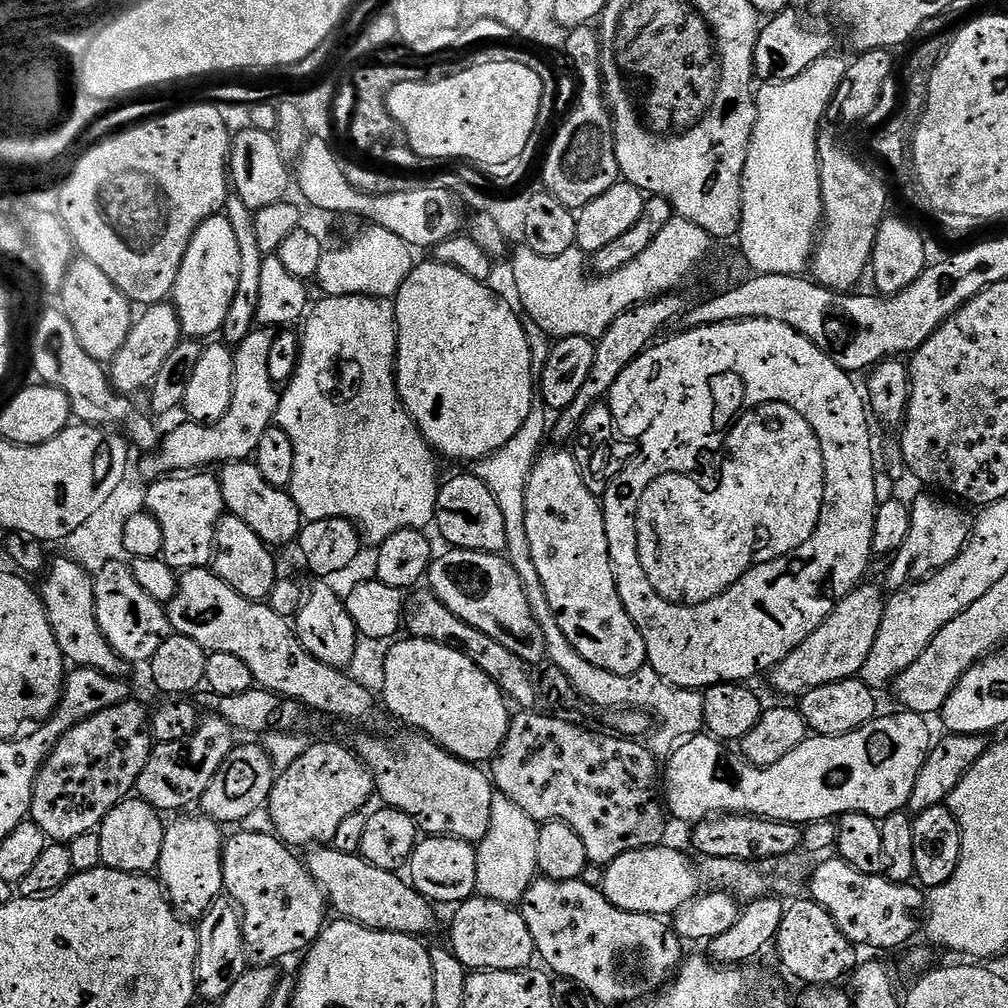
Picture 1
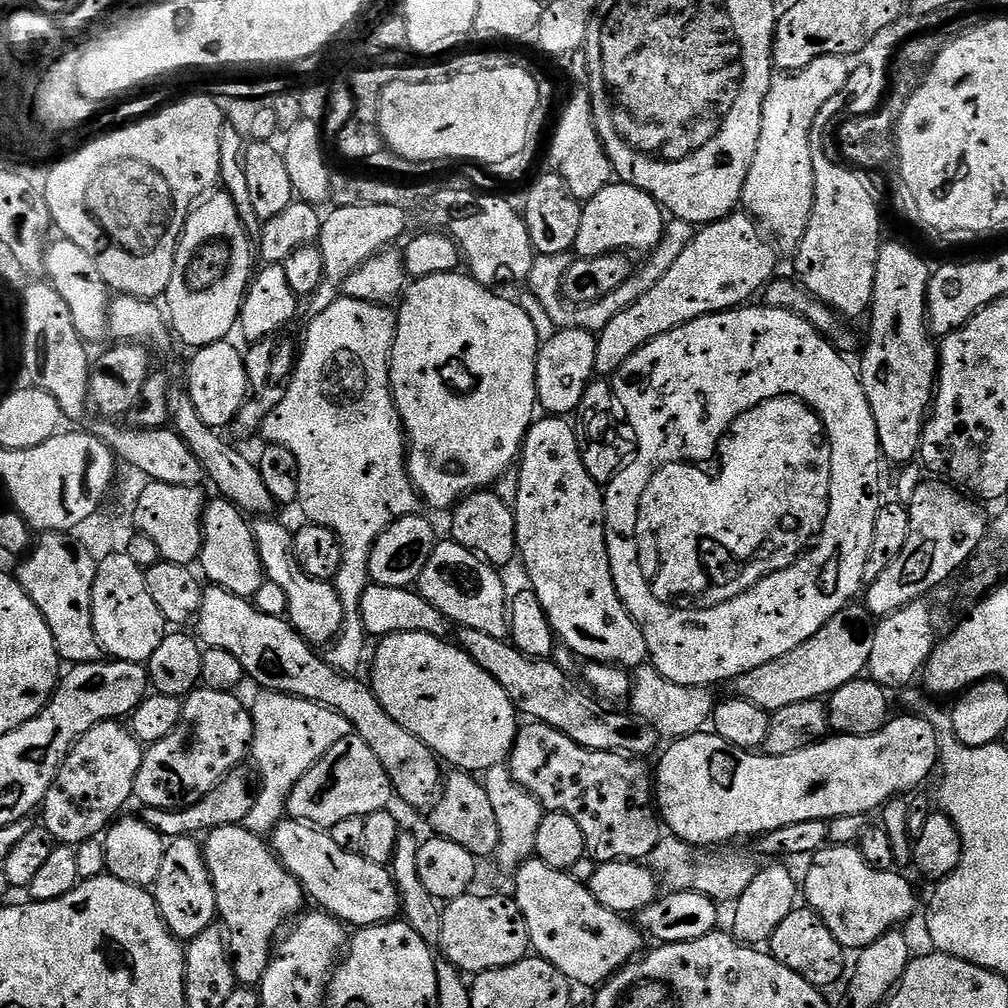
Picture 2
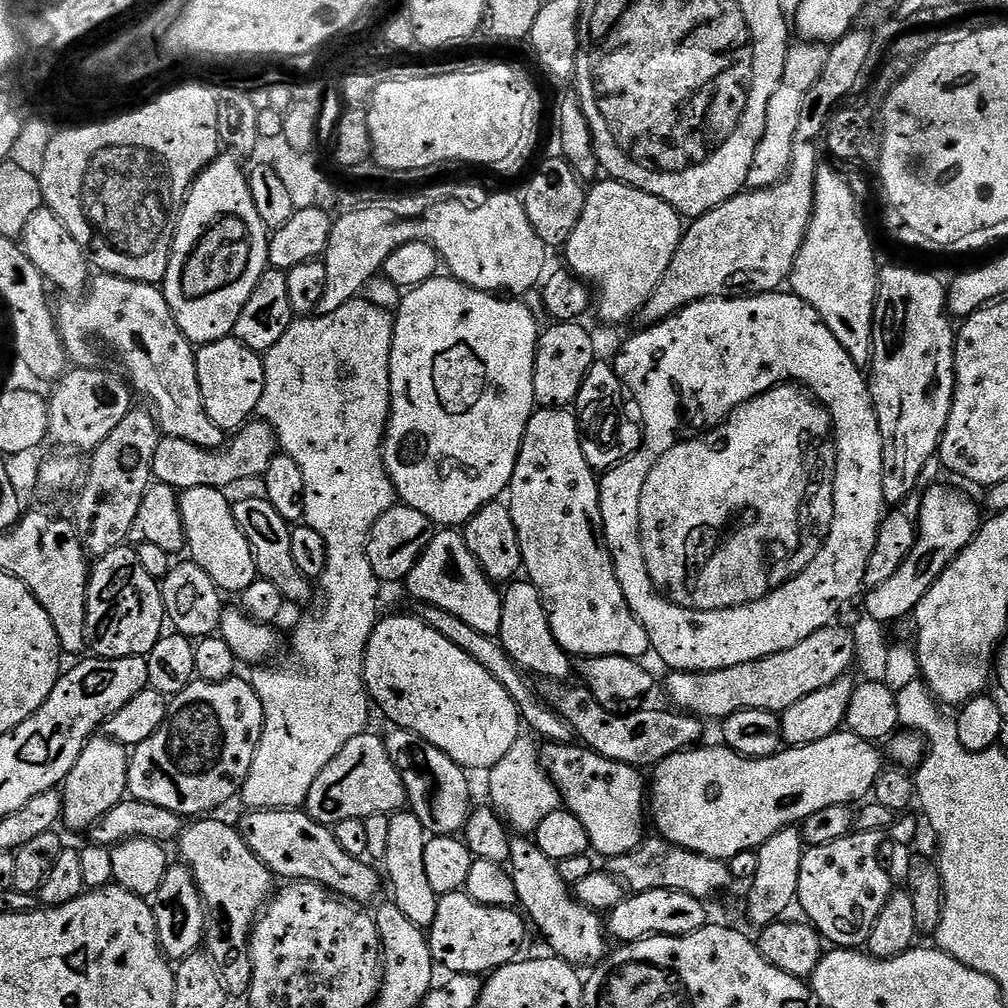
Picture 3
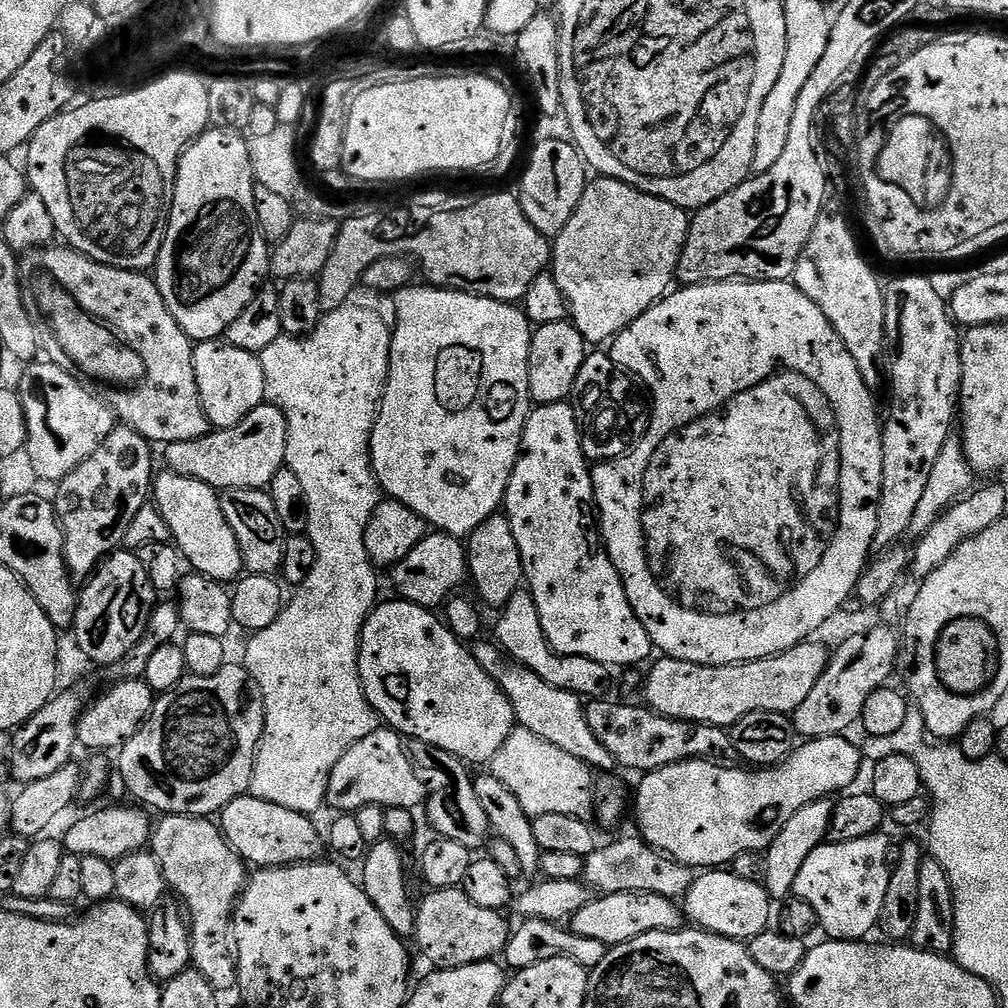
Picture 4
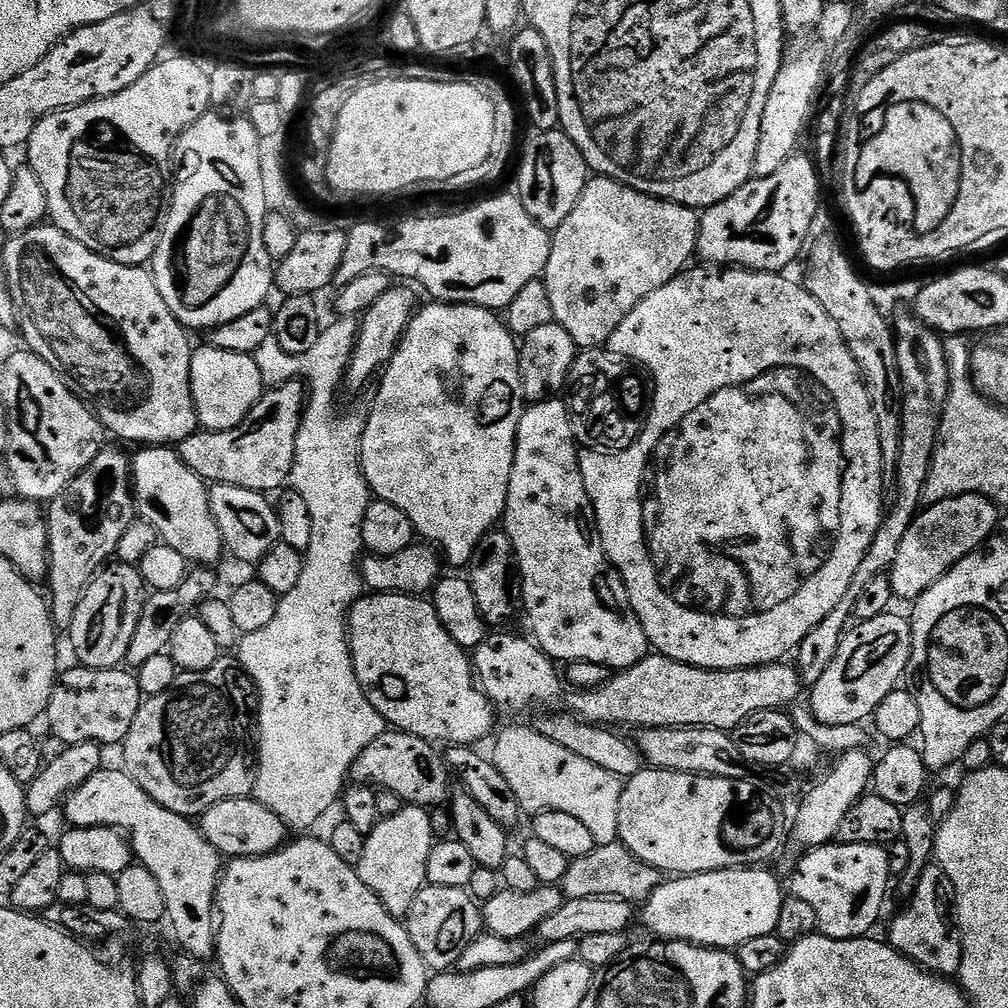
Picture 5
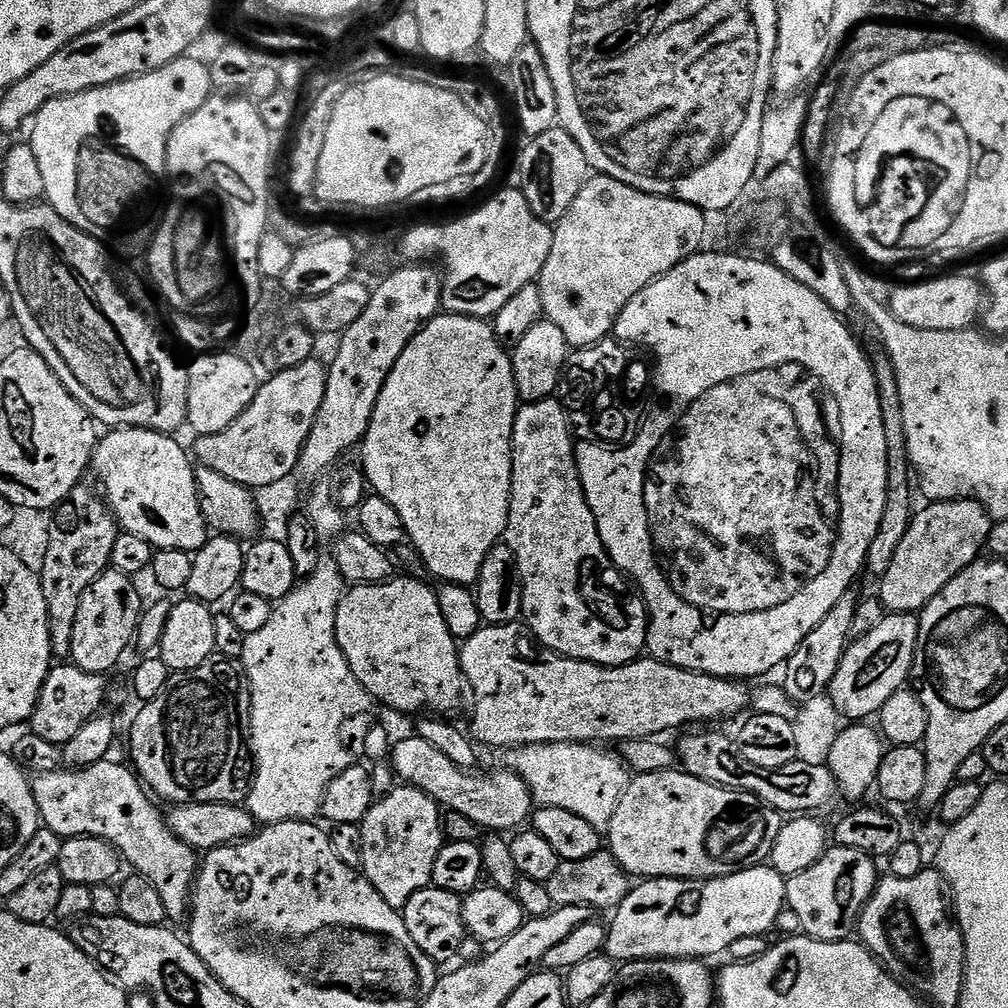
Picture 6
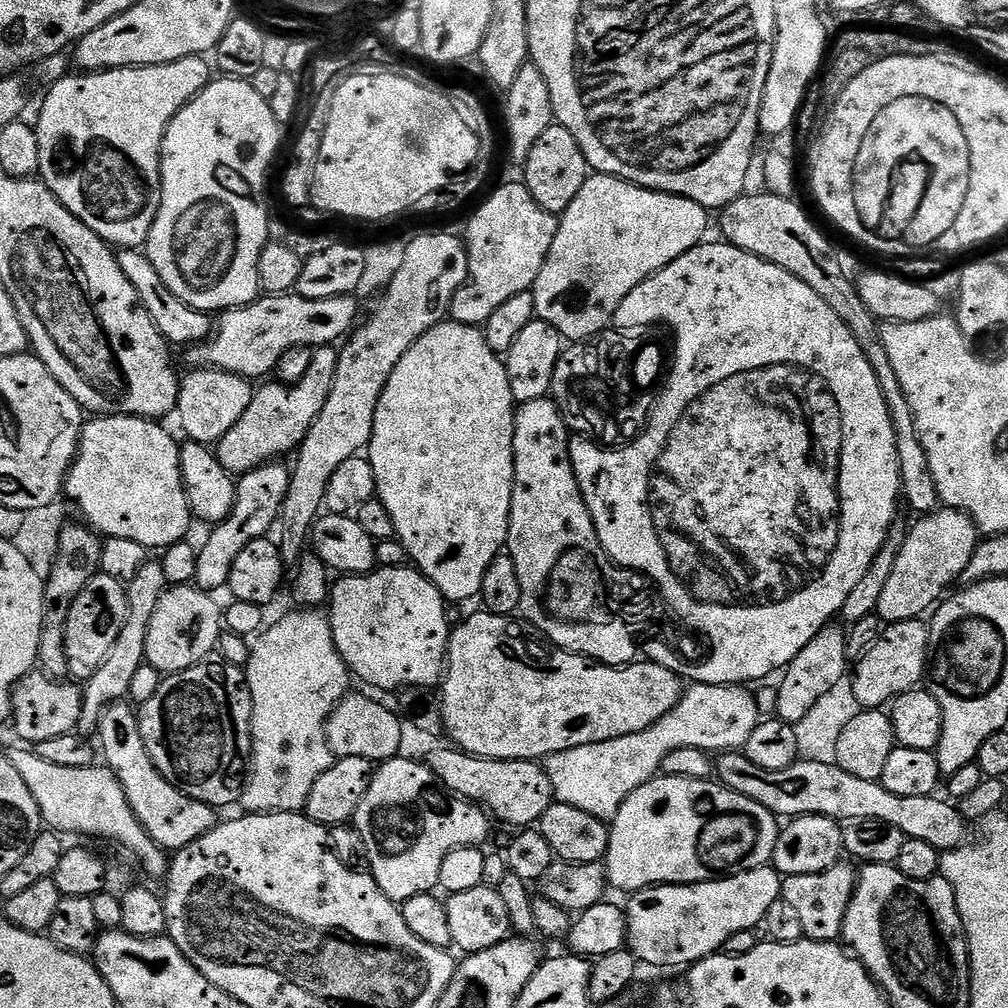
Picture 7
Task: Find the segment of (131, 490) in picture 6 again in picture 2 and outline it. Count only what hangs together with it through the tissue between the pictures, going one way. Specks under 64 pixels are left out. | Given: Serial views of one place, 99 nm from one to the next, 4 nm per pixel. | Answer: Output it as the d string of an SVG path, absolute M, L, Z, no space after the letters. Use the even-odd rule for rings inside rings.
M223 498L215 499L209 499L204 510L204 541L198 561L199 571L209 585L235 596L255 598L266 577L262 558L258 556L258 546L254 542L252 524L235 504Z

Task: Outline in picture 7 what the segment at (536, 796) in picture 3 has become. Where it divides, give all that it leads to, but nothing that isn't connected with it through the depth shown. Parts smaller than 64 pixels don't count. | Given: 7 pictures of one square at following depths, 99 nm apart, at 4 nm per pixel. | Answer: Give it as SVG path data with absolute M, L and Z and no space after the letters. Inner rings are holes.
M695 684L693 688L683 689L674 710L638 734L562 750L547 757L553 797L559 803L578 806L578 810L586 810L586 814L610 822L618 814L622 802L626 802L638 786L656 779L660 764L672 750L694 746L709 754L723 754L743 749L762 719L755 698L748 693L751 691L739 684Z

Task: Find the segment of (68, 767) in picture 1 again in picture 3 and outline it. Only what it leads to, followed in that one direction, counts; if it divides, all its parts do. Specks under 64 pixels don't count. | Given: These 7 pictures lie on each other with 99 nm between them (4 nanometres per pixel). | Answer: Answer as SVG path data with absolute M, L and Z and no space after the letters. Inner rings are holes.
M96 734L89 739L82 754L78 754L78 762L74 762L74 770L70 770L62 785L63 827L68 827L72 832L87 833L98 822L98 818L106 814L106 810L114 810L114 806L118 806L118 802L128 796L129 759L129 749L105 735Z

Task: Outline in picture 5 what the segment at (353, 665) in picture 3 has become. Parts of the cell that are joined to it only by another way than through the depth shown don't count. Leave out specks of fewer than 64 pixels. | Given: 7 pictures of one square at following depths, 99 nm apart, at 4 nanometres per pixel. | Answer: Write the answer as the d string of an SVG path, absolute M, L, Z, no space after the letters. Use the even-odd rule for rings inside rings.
M336 318L336 321L329 328L327 325L321 331L318 343L312 349L306 350L306 354L286 354L286 350L282 350L282 346L278 346L278 338L275 335L266 338L266 342L262 342L262 346L258 346L258 350L254 354L258 362L258 374L262 374L262 382L265 386L275 386L277 384L285 384L291 380L299 380L306 385L307 392L304 405L304 420L300 423L300 429L298 430L298 442L294 442L294 466L292 467L292 475L290 477L290 488L291 491L302 494L302 499L306 501L306 507L310 509L310 546L308 551L304 553L304 565L302 566L300 579L294 586L294 590L290 590L290 594L280 597L278 610L274 614L273 620L270 621L270 626L266 626L263 630L243 633L238 640L238 653L240 652L238 663L248 673L255 691L258 693L258 771L256 774L254 799L262 806L274 810L274 814L278 814L278 818L282 818L282 822L292 830L314 827L335 804L337 807L354 762L360 757L362 750L366 750L366 746L370 746L370 742L374 742L374 738L378 738L386 730L382 714L378 714L378 710L374 710L374 706L370 706L370 698L366 698L362 686L358 686L358 678L354 674L352 652L348 648L348 614L352 611L353 606L356 605L356 601L365 595L366 592L364 580L360 576L360 561L364 552L362 518L366 518L368 505L374 499L372 489L369 488L364 477L364 471L360 465L360 447L362 446L362 434L364 433L364 420L360 418L351 420L348 416L340 416L339 410L336 409L336 395L339 394L340 388L342 389L344 384L344 374L348 370L348 363L356 345L357 331L358 324L355 319Z

